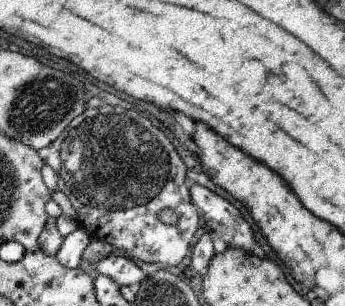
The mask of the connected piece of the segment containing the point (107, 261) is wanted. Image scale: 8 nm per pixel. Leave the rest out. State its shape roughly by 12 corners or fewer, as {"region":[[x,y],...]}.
{"region":[[130,258],[99,260],[100,275],[133,289],[146,278]]}

